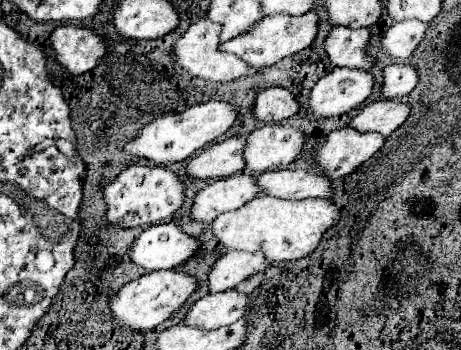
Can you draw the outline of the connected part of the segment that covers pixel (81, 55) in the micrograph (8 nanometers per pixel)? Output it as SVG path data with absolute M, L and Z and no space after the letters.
M60 26L52 32L50 44L56 52L56 60L70 74L90 72L106 54L106 40L90 28Z

